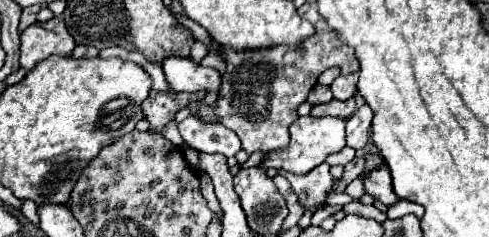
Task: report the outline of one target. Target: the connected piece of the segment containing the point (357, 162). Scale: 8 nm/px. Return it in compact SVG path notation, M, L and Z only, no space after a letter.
M357 156L355 160L351 160L351 162L345 166L343 178L335 184L335 192L337 192L337 194L339 194L339 192L343 192L343 190L345 190L345 186L347 186L351 180L355 180L361 172L363 172L363 156Z

